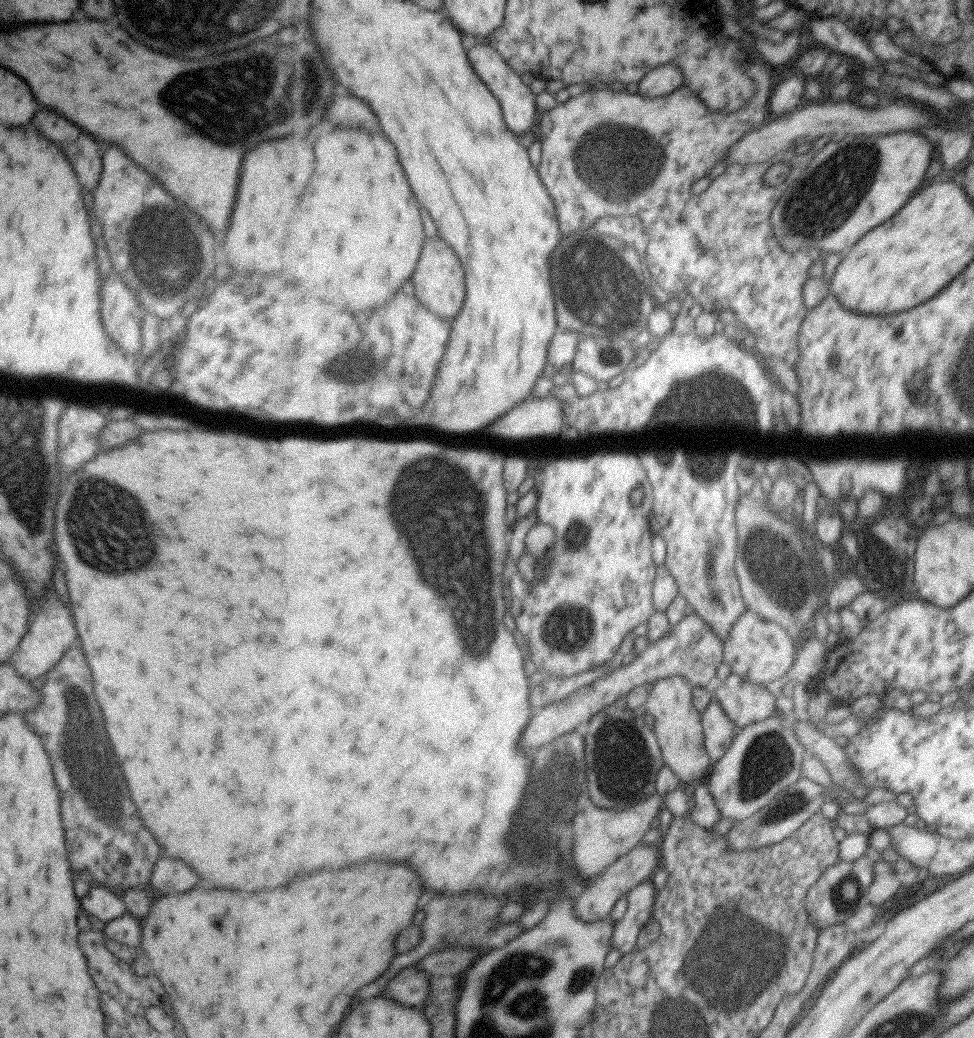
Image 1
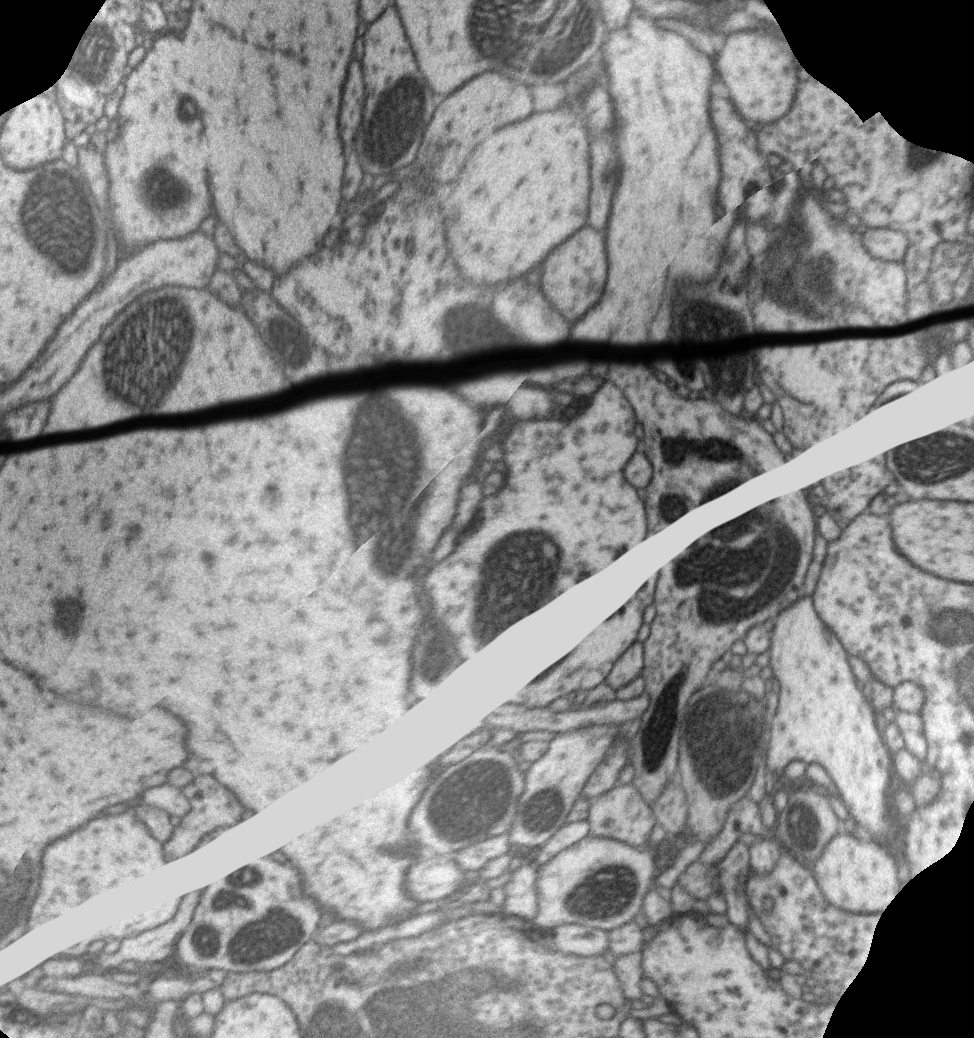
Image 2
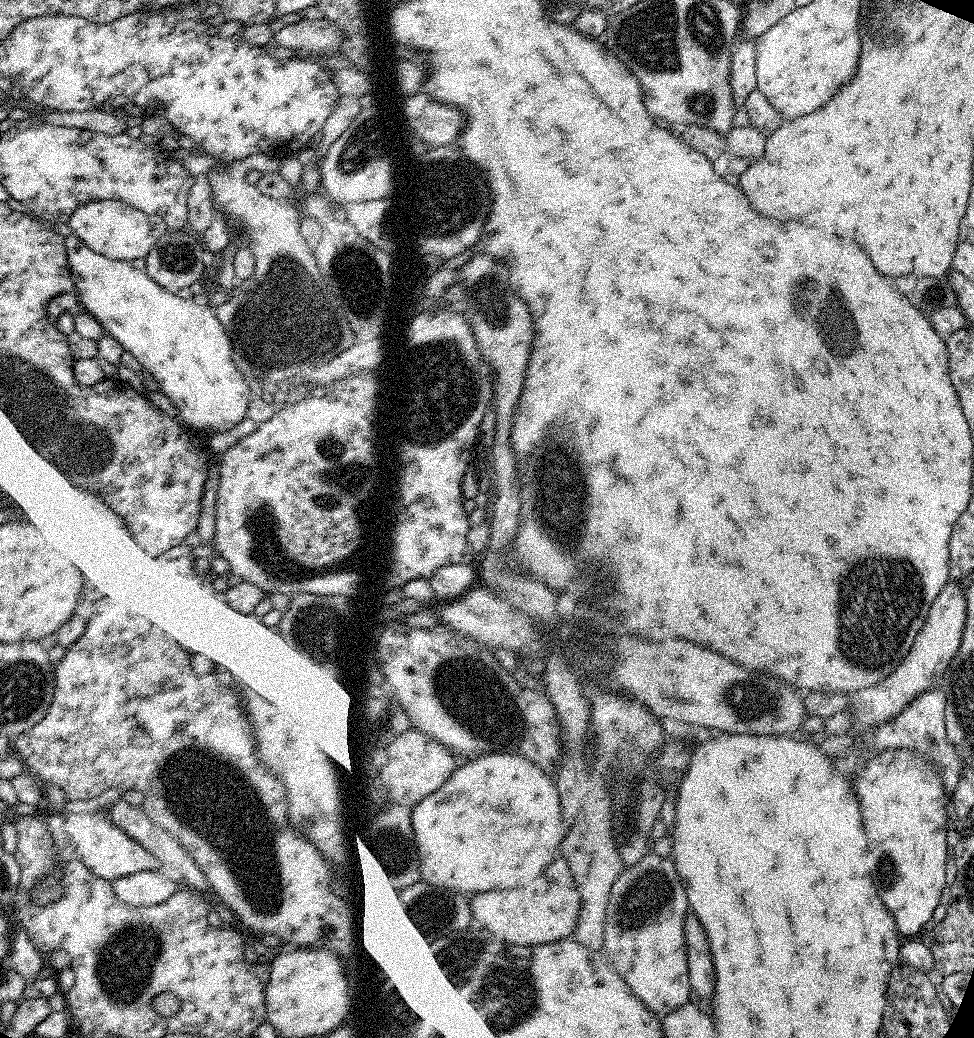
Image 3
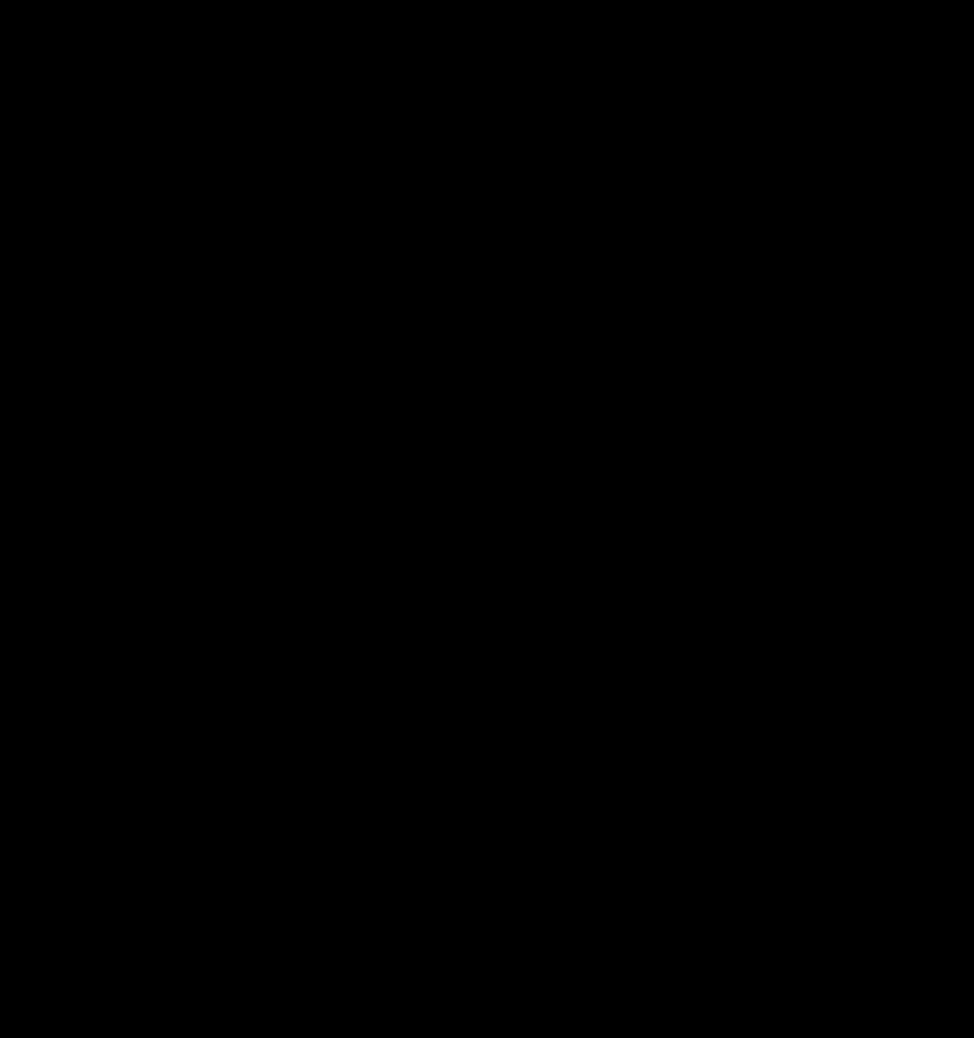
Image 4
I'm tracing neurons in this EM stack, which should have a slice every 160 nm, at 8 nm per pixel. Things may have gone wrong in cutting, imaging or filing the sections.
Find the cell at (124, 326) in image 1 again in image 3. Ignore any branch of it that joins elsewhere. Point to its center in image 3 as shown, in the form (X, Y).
(701, 973)

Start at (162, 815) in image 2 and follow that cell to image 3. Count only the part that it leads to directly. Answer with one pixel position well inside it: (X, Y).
(761, 113)

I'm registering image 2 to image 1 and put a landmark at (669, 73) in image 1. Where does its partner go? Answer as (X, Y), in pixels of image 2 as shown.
(905, 241)

